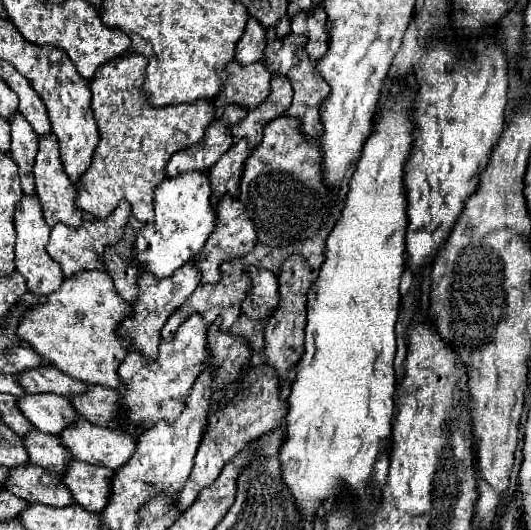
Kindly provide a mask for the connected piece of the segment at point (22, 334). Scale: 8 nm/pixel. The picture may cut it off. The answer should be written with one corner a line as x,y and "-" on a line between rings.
83,270
63,280
45,304
25,310
17,326
17,336
35,352
71,378
87,384
119,388
117,366
127,354
127,344
115,336
119,322
131,312
131,304
119,298
111,276
103,270

